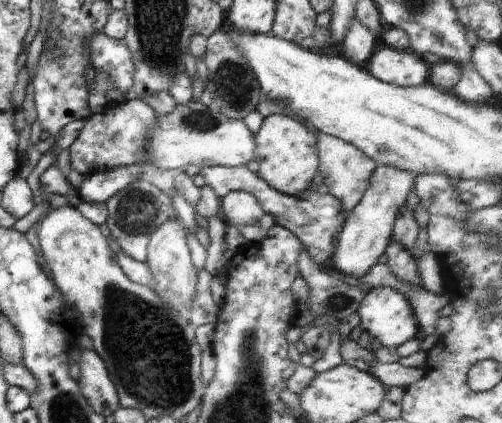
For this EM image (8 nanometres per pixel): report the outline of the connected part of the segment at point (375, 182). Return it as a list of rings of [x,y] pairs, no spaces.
[[[377,164],[368,189],[364,192],[360,203],[346,214],[343,228],[336,240],[332,257],[342,274],[362,278],[372,266],[377,265],[380,256],[389,248],[396,216],[407,204],[408,194],[412,192],[414,182],[415,176],[409,171],[392,165]]]

